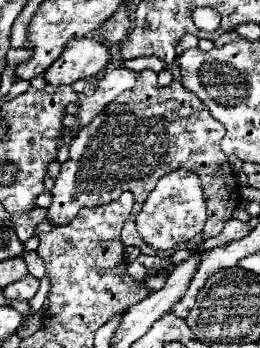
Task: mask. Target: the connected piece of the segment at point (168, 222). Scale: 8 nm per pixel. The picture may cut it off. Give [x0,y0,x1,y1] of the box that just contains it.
[135,168,205,250]

